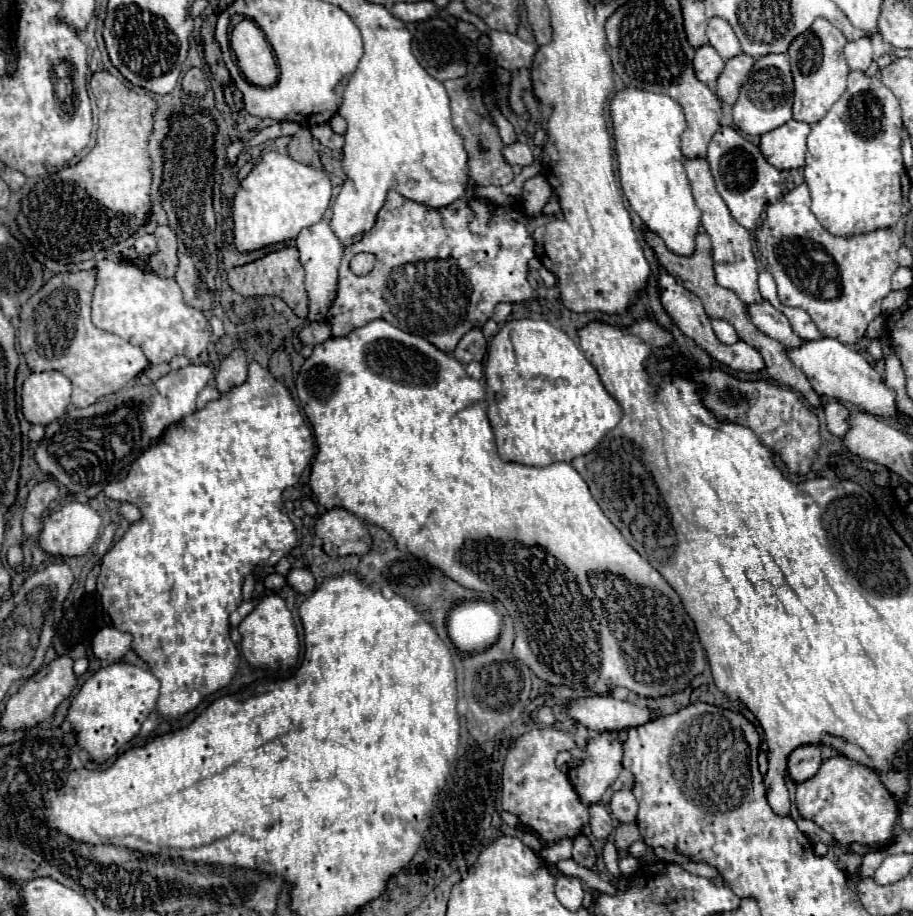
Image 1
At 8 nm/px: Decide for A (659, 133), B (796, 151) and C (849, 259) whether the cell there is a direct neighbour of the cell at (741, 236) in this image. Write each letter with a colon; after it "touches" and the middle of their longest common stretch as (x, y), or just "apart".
A: touches (692, 192)
B: apart
C: touches (754, 248)

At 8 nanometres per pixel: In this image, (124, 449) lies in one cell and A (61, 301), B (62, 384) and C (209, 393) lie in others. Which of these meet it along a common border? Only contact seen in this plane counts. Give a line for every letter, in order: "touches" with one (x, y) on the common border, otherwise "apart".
A: touches (108, 394)
B: touches (59, 417)
C: touches (198, 394)

